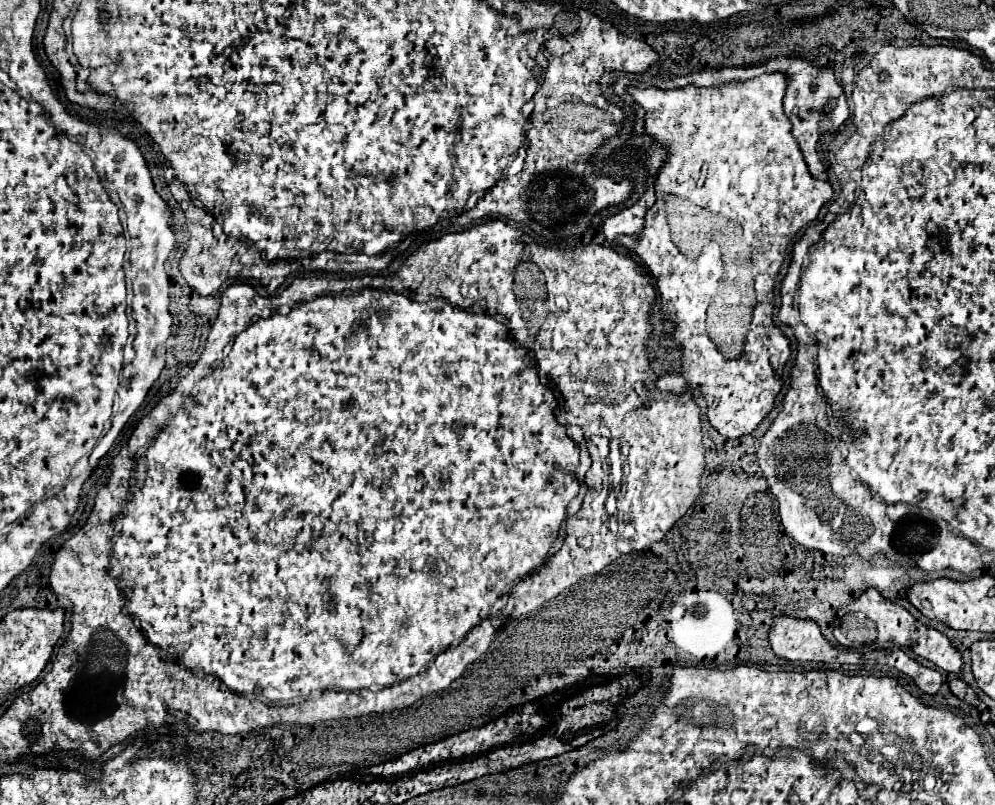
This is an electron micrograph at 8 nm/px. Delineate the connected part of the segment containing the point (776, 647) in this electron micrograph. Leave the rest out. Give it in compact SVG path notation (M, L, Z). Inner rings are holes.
M777 615L769 629L769 643L777 657L789 661L847 663L847 655L841 651L837 653L837 649L819 633L819 625L813 619ZM837 655L841 655L841 659Z

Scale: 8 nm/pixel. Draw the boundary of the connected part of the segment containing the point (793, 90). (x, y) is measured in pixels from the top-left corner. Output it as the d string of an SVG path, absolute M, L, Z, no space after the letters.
M767 59L767 63L757 63L757 65L749 65L745 69L745 77L757 77L761 73L769 73L769 71L783 71L789 75L789 87L783 99L785 105L785 115L791 121L791 133L799 143L799 149L805 157L805 163L811 171L811 175L815 179L827 179L825 167L819 161L817 155L817 141L821 139L821 135L827 129L839 129L843 125L843 121L849 117L849 107L845 101L845 93L833 73L831 67L817 67L813 61L809 59Z

